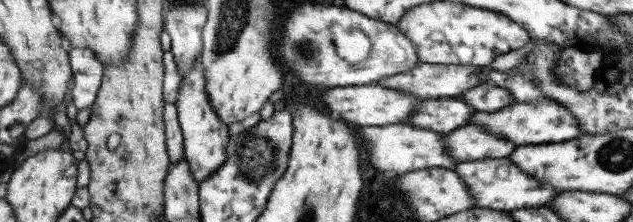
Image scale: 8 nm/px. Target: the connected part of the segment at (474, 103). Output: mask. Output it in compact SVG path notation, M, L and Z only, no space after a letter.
M488 83L471 87L461 93L459 97L462 97L468 105L477 109L478 112L494 113L516 103L515 97L509 89Z

